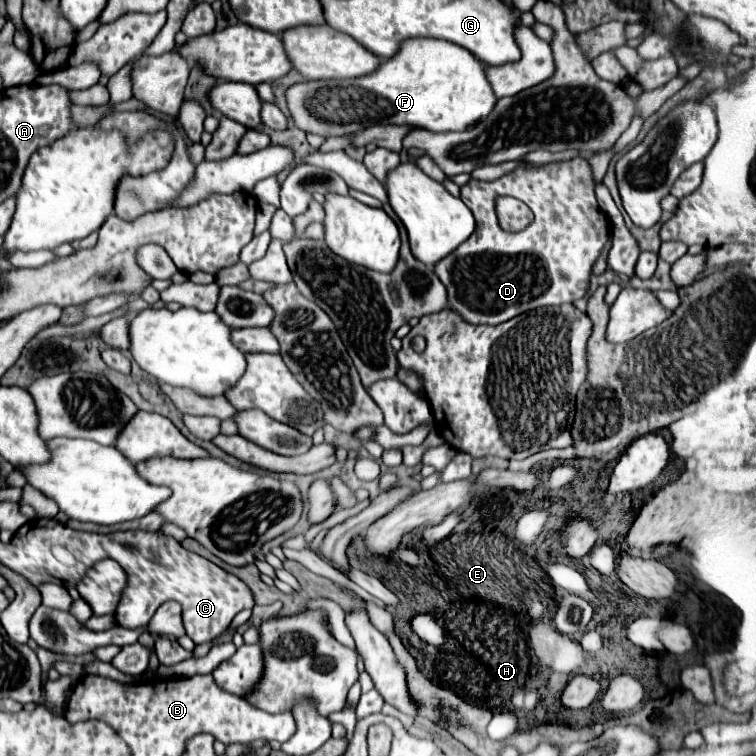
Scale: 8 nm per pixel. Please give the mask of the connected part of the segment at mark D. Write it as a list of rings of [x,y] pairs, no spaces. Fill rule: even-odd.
[[[572,158],[568,162],[552,162],[544,166],[518,168],[516,172],[498,178],[496,182],[470,180],[460,188],[460,200],[472,210],[476,218],[474,234],[456,252],[448,254],[436,264],[436,274],[448,290],[448,302],[470,324],[502,324],[518,314],[524,314],[542,306],[574,304],[586,296],[590,270],[598,260],[600,252],[610,240],[612,224],[608,214],[598,206],[596,200],[596,178],[590,164],[584,158]],[[496,196],[520,198],[534,212],[532,228],[522,232],[502,232],[494,212]]]

